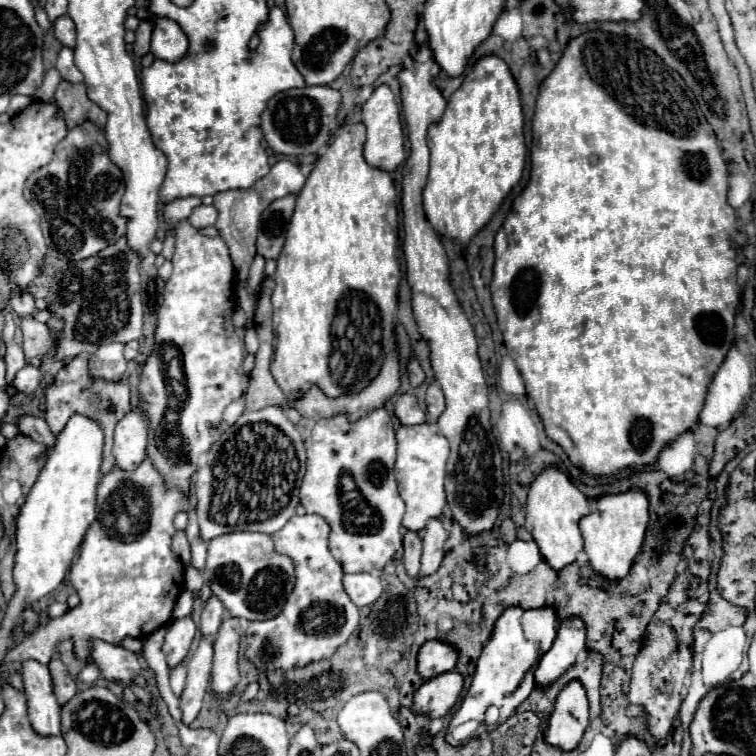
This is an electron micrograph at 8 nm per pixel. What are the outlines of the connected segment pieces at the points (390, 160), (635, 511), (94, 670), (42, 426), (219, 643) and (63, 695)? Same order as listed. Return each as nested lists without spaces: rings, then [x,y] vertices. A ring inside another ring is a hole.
[[[379,86],[371,94],[371,98],[363,104],[363,124],[367,128],[367,140],[365,140],[365,160],[371,166],[379,166],[381,170],[395,170],[405,160],[405,146],[403,146],[403,126],[401,126],[401,114],[399,106],[395,102],[395,96],[389,86]]]
[[[627,490],[619,494],[599,496],[595,502],[595,510],[579,520],[589,564],[605,578],[619,580],[627,576],[635,556],[641,550],[647,522],[649,522],[649,502],[641,490]]]
[[[85,664],[83,670],[77,674],[77,680],[79,680],[79,682],[87,682],[87,684],[95,682],[97,678],[99,678],[99,668],[93,666],[93,664]]]
[[[19,416],[17,418],[17,428],[21,434],[33,438],[35,442],[47,446],[47,448],[53,448],[55,444],[55,436],[51,434],[51,430],[47,428],[45,420],[43,418],[35,418],[35,416]]]
[[[225,618],[219,626],[213,646],[215,656],[213,656],[213,676],[211,676],[211,686],[221,696],[229,694],[239,682],[239,670],[237,670],[239,638],[241,638],[241,620]]]
[[[51,660],[49,662],[49,670],[51,670],[51,676],[53,676],[53,686],[55,686],[53,690],[55,690],[57,702],[65,704],[77,692],[75,676],[67,670],[67,666],[61,660]]]

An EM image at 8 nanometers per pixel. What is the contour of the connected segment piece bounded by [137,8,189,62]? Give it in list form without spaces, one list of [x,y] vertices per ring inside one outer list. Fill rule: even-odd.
[[[141,8],[137,12],[139,20],[143,20],[147,16],[151,16],[155,20],[153,38],[151,38],[151,54],[159,60],[165,60],[165,62],[179,62],[185,56],[187,46],[189,46],[187,36],[179,28],[179,24],[169,18],[155,18],[145,8]]]

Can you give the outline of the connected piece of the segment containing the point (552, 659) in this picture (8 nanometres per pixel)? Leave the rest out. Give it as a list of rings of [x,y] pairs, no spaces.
[[[569,616],[561,620],[551,650],[543,654],[535,670],[535,680],[539,686],[549,686],[577,660],[577,654],[585,648],[585,636],[587,628],[579,616]]]

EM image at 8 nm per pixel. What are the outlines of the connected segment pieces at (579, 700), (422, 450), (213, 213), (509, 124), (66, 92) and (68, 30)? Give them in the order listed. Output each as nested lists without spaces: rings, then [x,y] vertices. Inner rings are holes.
[[[571,680],[557,696],[555,710],[549,716],[545,740],[561,750],[577,748],[589,724],[587,692],[579,680]]]
[[[431,424],[417,426],[399,426],[397,430],[397,462],[395,462],[395,478],[399,486],[399,494],[407,506],[403,516],[403,528],[419,532],[429,518],[441,516],[445,508],[445,462],[449,458],[449,442],[441,434],[437,434]]]
[[[197,206],[191,216],[189,216],[189,224],[195,228],[205,228],[205,226],[213,226],[217,220],[217,208],[215,206]]]
[[[483,56],[465,76],[463,84],[447,100],[447,108],[439,122],[429,126],[427,146],[431,150],[431,170],[423,190],[423,206],[427,220],[435,226],[437,234],[449,236],[455,242],[469,242],[495,214],[503,198],[521,180],[525,168],[525,138],[523,138],[523,112],[519,90],[509,66],[499,56]]]
[[[63,80],[53,98],[55,98],[57,106],[63,110],[69,128],[77,126],[85,118],[93,120],[99,126],[103,126],[107,122],[107,112],[87,98],[85,84],[71,84],[71,82]]]
[[[61,16],[55,20],[55,26],[53,26],[53,32],[55,32],[55,38],[63,44],[63,46],[75,46],[75,24],[69,16]]]

